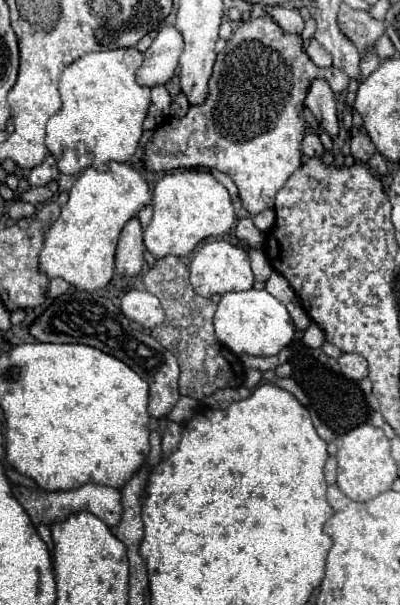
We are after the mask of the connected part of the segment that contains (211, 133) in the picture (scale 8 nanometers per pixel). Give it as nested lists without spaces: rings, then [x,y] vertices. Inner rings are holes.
[[[259,17],[243,21],[239,29],[231,35],[225,49],[217,55],[213,77],[209,81],[209,97],[203,105],[195,105],[183,119],[167,119],[153,135],[145,147],[145,167],[147,171],[163,173],[169,169],[191,169],[191,167],[211,167],[227,173],[239,189],[241,205],[251,217],[267,207],[273,207],[275,193],[287,183],[287,179],[301,165],[301,141],[305,135],[305,121],[301,115],[301,105],[305,91],[313,79],[325,79],[333,91],[341,93],[349,85],[349,75],[337,67],[321,69],[313,65],[307,53],[301,51],[301,37],[285,33],[271,17]]]

